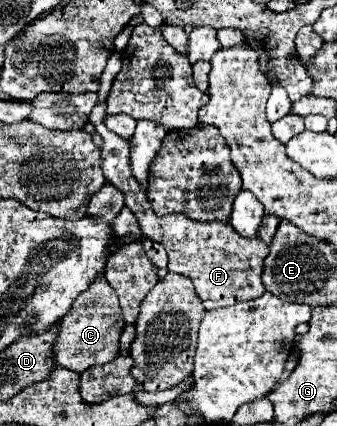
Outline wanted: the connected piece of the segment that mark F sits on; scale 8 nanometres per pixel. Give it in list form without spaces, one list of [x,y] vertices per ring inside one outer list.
[[[105,101],[97,103],[89,115],[91,125],[95,125],[97,133],[105,141],[101,149],[103,175],[111,185],[115,185],[125,195],[125,205],[137,215],[139,227],[145,233],[145,237],[165,247],[169,255],[169,271],[181,273],[193,281],[195,291],[199,299],[203,301],[205,309],[229,307],[239,301],[251,301],[251,299],[261,297],[265,293],[265,287],[261,283],[261,273],[263,273],[263,261],[269,253],[269,245],[261,241],[259,237],[253,237],[253,239],[241,237],[229,223],[219,223],[219,221],[201,223],[201,221],[189,219],[183,213],[157,217],[151,209],[151,203],[145,197],[145,191],[141,189],[139,181],[131,173],[127,141],[111,133],[103,123],[105,109],[107,109]]]

